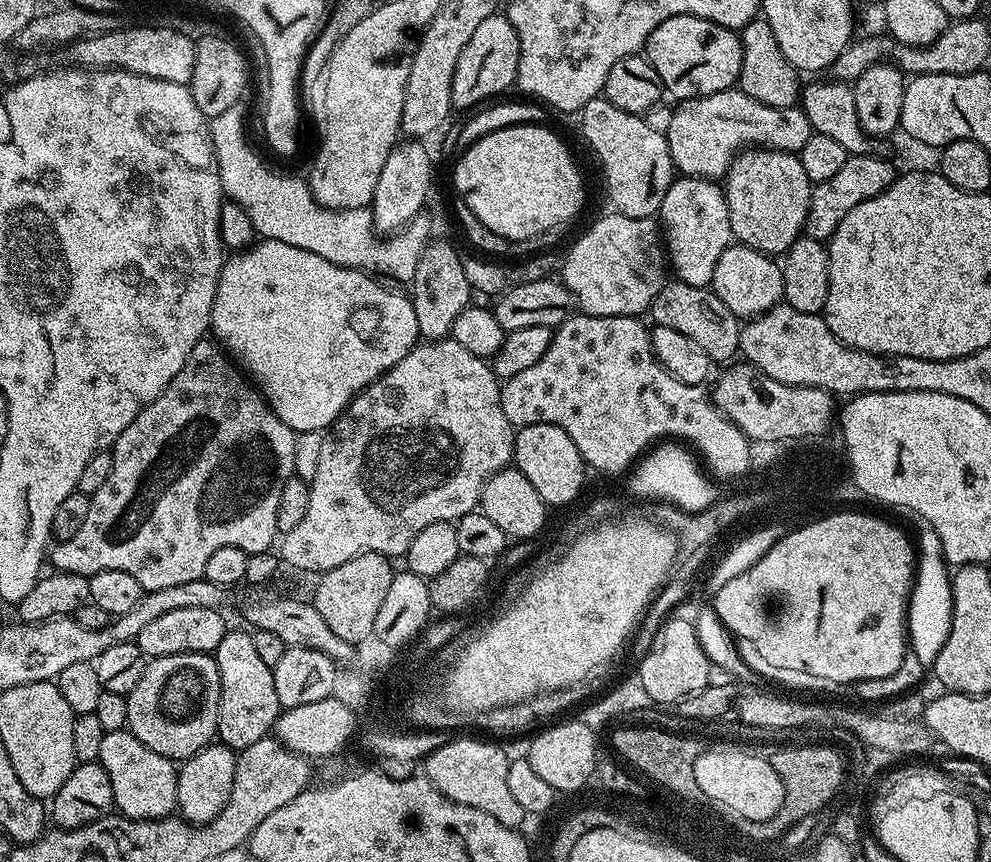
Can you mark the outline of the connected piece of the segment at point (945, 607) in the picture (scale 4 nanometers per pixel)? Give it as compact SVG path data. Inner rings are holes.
M925 520L917 521L920 530L920 544L918 540L918 553L916 571L913 577L912 593L908 602L908 618L906 621L906 634L908 637L908 646L915 657L928 668L931 667L946 644L946 638L949 637L950 626L953 618L953 598L950 570L941 550L941 540L934 532L934 528Z

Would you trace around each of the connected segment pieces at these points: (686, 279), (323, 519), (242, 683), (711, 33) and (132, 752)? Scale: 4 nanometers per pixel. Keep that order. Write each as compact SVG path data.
M680 176L673 179L659 210L664 228L664 242L671 271L677 281L686 285L707 287L722 250L731 243L728 203L719 183L701 176Z
M445 338L417 343L415 348L408 351L406 358L402 358L402 362L390 366L390 370L383 372L373 384L363 388L349 402L347 414L334 421L331 428L324 432L322 450L318 454L318 470L314 470L314 478L308 486L310 507L306 509L302 522L294 526L294 530L283 533L282 543L278 548L283 563L287 567L289 564L290 567L297 568L300 572L323 574L334 570L334 566L342 566L342 562L350 562L350 558L358 558L367 552L377 552L378 555L389 558L403 557L410 542L414 542L414 538L420 531L426 530L426 526L434 526L434 522L443 520L455 522L462 519L467 512L477 511L486 482L495 472L509 467L514 460L512 447L516 441L516 432L514 425L509 422L505 411L502 410L501 387L501 381L493 372L491 363L487 359L470 354L470 350L466 350L466 346L458 346L456 340Z
M225 631L222 642L218 642L216 665L220 679L220 701L218 702L218 726L216 736L219 743L230 749L239 750L254 746L262 737L269 735L276 727L281 714L278 690L274 690L274 674L266 662L256 653L252 632Z
M675 16L666 18L650 34L646 45L646 59L658 70L658 78L663 91L676 96L677 101L694 100L702 96L709 96L715 92L724 92L733 87L740 79L742 70L742 46L739 35L726 26L718 26L712 20L697 16Z
M119 728L104 733L99 764L110 774L110 786L114 790L114 808L119 815L132 820L162 820L177 811L177 765L162 754L154 754L130 730Z

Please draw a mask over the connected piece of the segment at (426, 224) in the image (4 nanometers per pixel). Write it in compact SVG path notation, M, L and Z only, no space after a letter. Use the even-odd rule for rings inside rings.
M243 103L235 104L230 106L230 110L222 110L222 114L211 117L210 131L212 148L216 151L216 164L220 167L223 195L229 201L239 204L247 213L255 235L265 240L277 240L290 246L298 246L302 250L310 250L310 254L318 254L326 258L326 262L340 264L344 268L358 268L362 272L375 274L389 281L411 282L414 270L418 270L418 258L422 258L433 235L432 224L427 220L427 215L418 215L405 228L391 233L387 238L381 238L372 224L372 214L368 208L322 208L303 175L291 176L288 172L271 168L270 165L264 164L263 158L248 145L248 140L244 137L244 107Z

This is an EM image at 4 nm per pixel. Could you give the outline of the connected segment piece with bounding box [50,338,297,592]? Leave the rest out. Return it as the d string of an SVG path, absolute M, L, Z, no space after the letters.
M208 338L198 341L194 350L190 350L190 358L186 367L173 378L170 386L166 386L166 390L162 390L162 394L158 394L158 398L154 398L154 402L150 402L140 411L138 418L134 418L134 422L130 422L130 426L122 430L122 434L112 445L110 478L106 478L102 490L98 490L91 497L86 522L79 528L78 534L74 534L74 538L69 540L59 541L51 549L50 564L53 564L51 567L57 572L69 572L87 577L98 574L102 570L122 570L138 578L145 592L153 592L162 590L165 586L182 586L182 582L194 582L201 579L210 554L214 554L214 550L220 549L221 546L238 546L243 552L249 554L269 551L278 540L276 530L278 498L282 498L282 486L286 486L286 482L294 475L296 437L297 433L293 432L290 426L286 426L286 422L282 422L273 414L267 400L249 383L245 373L229 359L225 349L219 343Z

